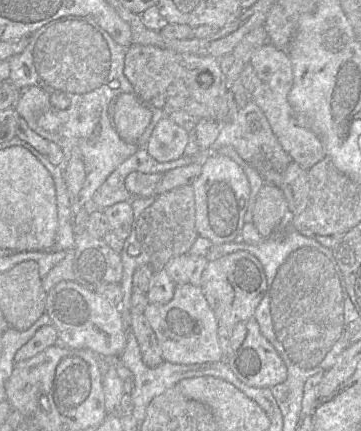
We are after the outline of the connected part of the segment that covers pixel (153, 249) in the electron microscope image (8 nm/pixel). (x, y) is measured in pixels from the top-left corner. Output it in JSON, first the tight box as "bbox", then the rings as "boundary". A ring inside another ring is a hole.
{"bbox":[135,186,198,273],"boundary":[[[192,186],[178,187],[158,195],[153,204],[135,221],[135,230],[141,248],[150,258],[150,266],[154,273],[164,270],[171,259],[187,254],[198,237],[195,228],[195,199]]]}

